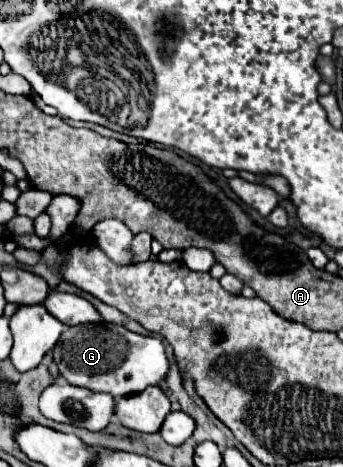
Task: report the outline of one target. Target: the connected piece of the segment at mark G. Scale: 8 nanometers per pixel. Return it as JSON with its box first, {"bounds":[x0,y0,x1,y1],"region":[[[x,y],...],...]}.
{"bounds":[52,324,168,398],"region":[[[80,324],[66,326],[52,350],[58,372],[72,386],[92,392],[108,392],[114,398],[132,396],[148,386],[160,386],[168,376],[168,356],[164,344],[156,336],[140,336],[118,324]]]}

